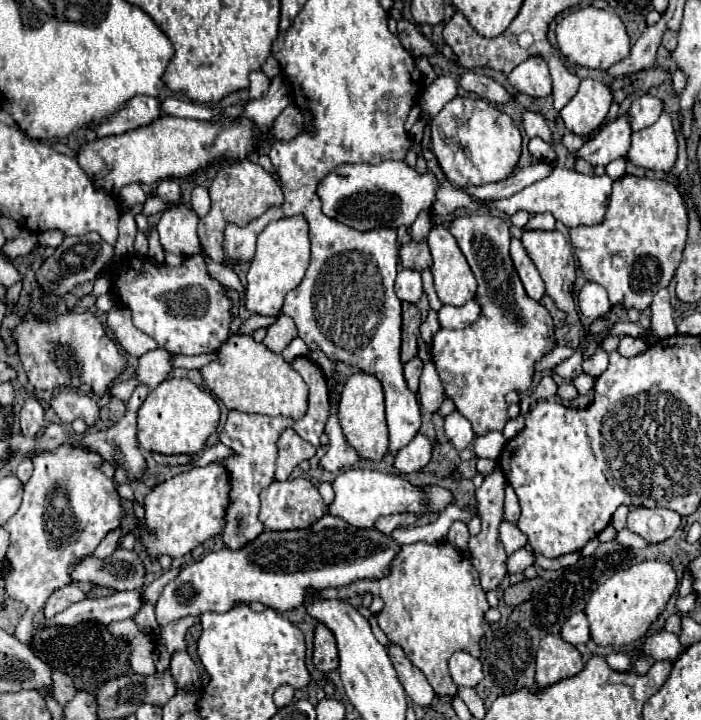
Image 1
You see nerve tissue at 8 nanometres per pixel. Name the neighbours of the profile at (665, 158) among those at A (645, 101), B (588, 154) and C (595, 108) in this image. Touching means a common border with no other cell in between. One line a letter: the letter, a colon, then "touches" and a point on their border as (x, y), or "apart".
A: touches (647, 126)
B: touches (629, 145)
C: apart

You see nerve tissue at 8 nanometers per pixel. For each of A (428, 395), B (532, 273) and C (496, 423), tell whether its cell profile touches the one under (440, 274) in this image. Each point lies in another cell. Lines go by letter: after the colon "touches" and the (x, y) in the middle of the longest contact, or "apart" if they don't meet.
A: apart
B: apart
C: touches (465, 259)

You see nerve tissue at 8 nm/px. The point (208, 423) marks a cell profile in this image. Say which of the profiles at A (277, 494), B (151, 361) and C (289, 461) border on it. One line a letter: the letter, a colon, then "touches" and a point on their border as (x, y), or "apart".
A: apart
B: touches (159, 384)
C: apart

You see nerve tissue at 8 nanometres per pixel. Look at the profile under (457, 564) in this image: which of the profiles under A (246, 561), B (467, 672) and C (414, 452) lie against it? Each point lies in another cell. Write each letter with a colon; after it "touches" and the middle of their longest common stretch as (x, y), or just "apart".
A: touches (386, 572)
B: touches (451, 655)
C: apart

